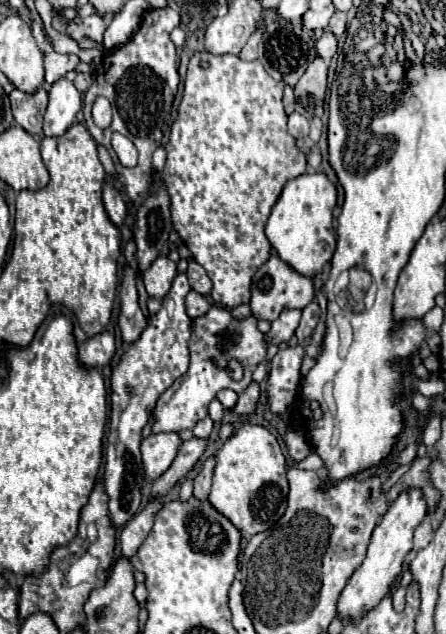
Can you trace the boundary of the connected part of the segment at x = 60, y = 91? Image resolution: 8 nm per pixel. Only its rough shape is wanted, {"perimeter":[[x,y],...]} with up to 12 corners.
{"perimeter":[[66,77],[50,91],[44,135],[58,137],[76,121],[82,93]]}

